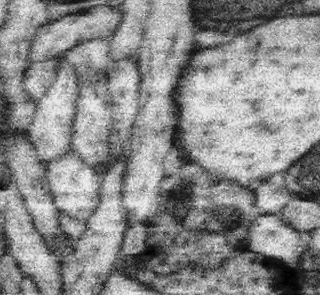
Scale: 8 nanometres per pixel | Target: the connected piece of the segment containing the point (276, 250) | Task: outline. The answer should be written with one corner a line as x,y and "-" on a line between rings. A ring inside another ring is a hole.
260,213
253,217
243,231
244,247
266,258
276,258
293,268
300,268
298,259
301,251
301,234
299,231
283,224
281,219
271,214

